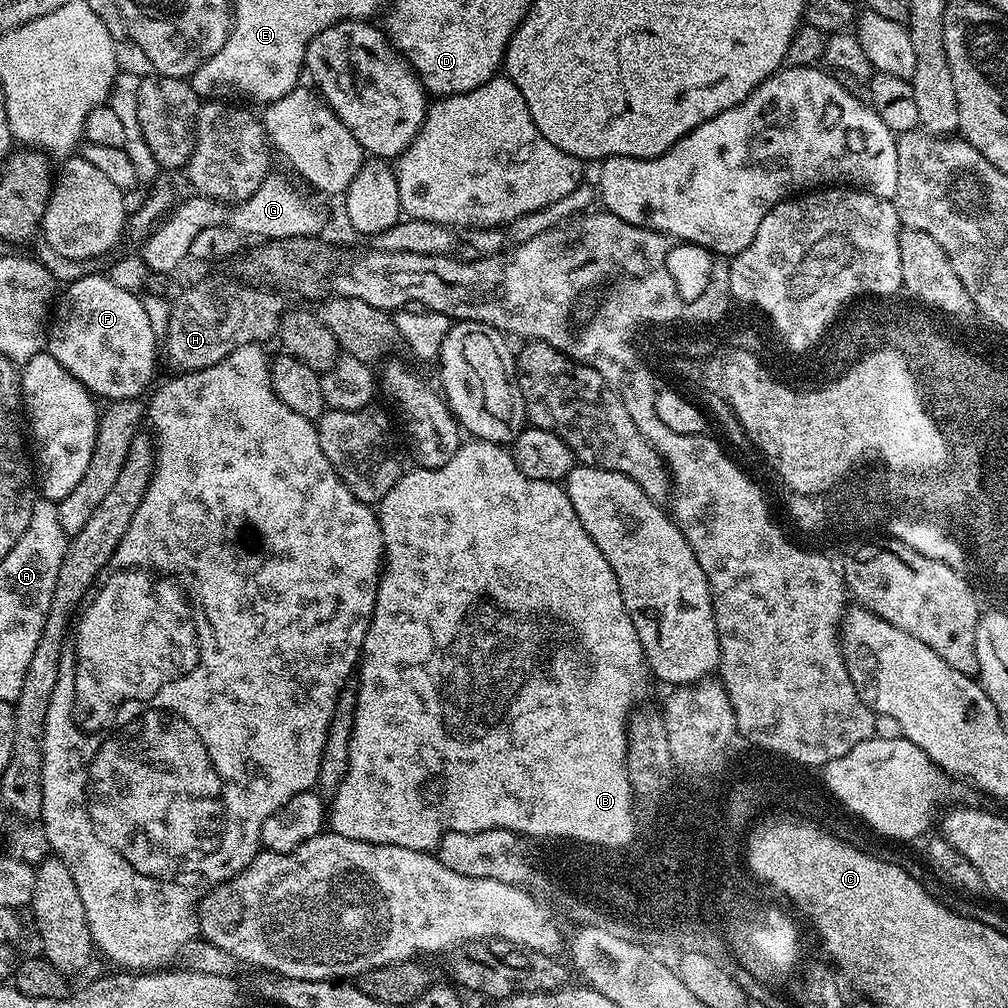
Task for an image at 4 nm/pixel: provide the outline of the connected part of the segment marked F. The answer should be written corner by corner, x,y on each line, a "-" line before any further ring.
97,274
92,276
83,276
78,278
72,284
67,285
59,293
58,299
54,304
54,311
51,313
50,319
47,321
47,345
46,350
55,358
60,365
66,370
70,370
70,374
74,374
74,378
78,378
78,382
82,382
82,386
86,386
93,397
101,398
105,396
105,401
113,400
135,400
143,397
143,392
147,393
153,387
152,375
156,372
156,356
158,360
158,337
154,330
150,328
149,319
146,318
146,311
143,309
142,299
133,289
123,288
112,281
111,275

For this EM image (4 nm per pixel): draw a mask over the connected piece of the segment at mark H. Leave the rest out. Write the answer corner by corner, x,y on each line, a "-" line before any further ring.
206,280
200,284
196,284
193,288
188,288
184,293
181,294
177,300
173,299
171,301
172,309
170,310
169,321
166,325
166,330
162,337
162,356
168,359
168,364
175,370
177,373
182,372
201,372
204,368
209,368
210,366
214,366
218,362
222,362
222,358
226,358
230,355
234,350
238,350
242,346
246,346
247,344
260,344
261,342
265,342
264,340
268,340
277,335
280,331
280,319
282,318
282,314
286,311
286,303
284,304
284,300
279,291
273,290
268,286
261,286
256,282
244,282
248,284
214,284
210,280

